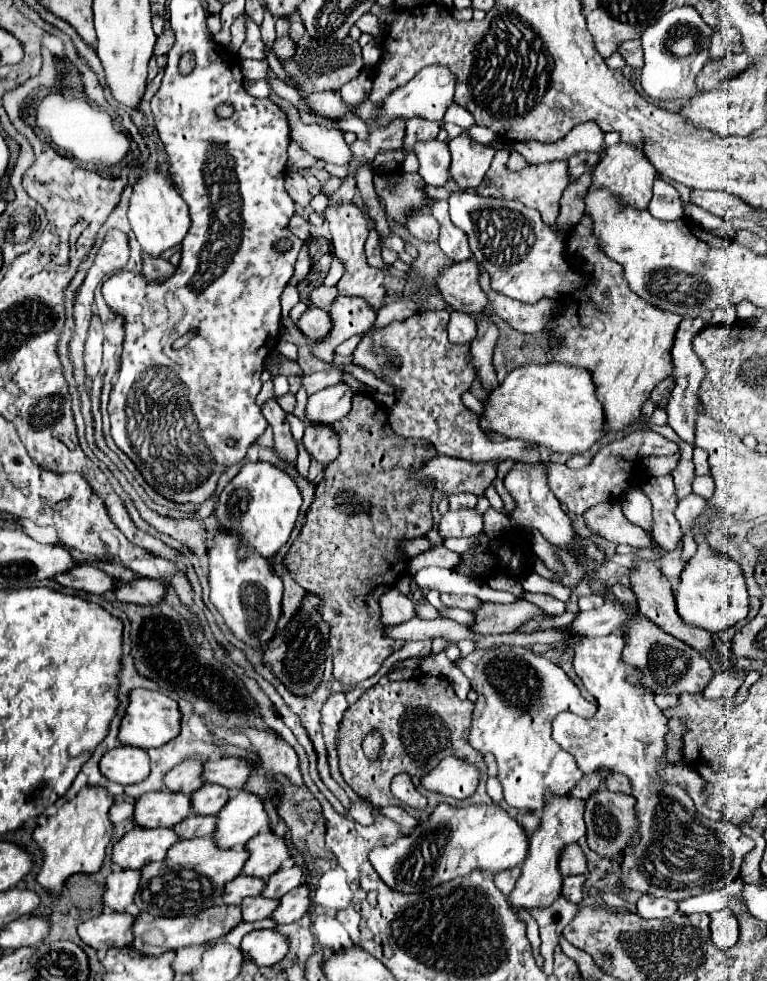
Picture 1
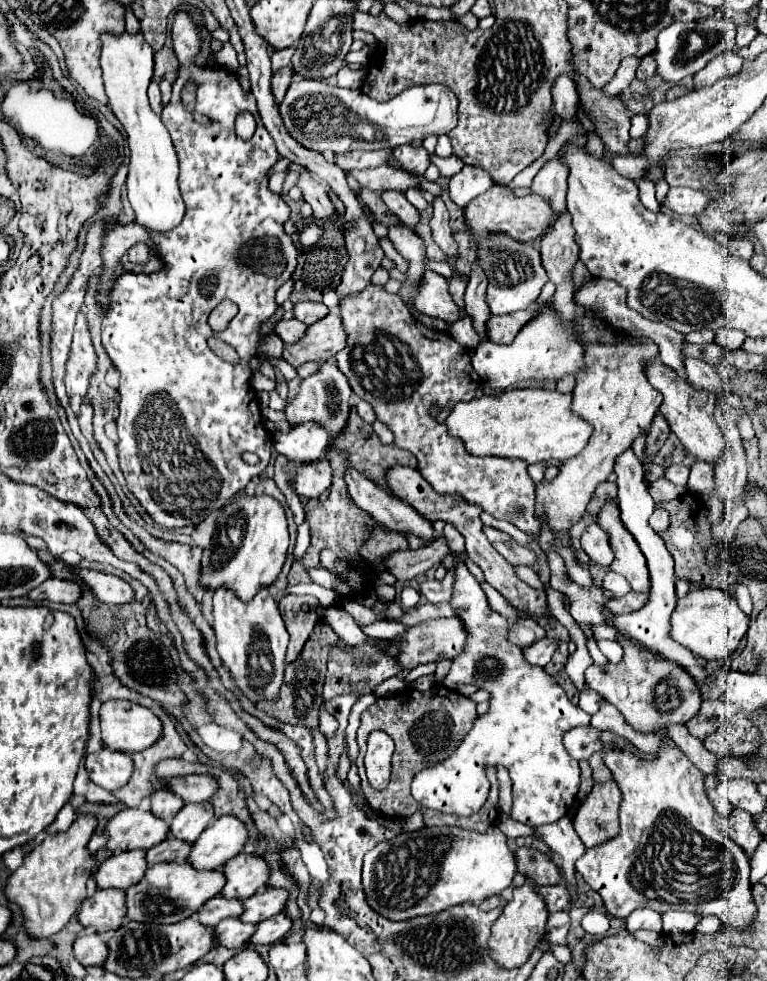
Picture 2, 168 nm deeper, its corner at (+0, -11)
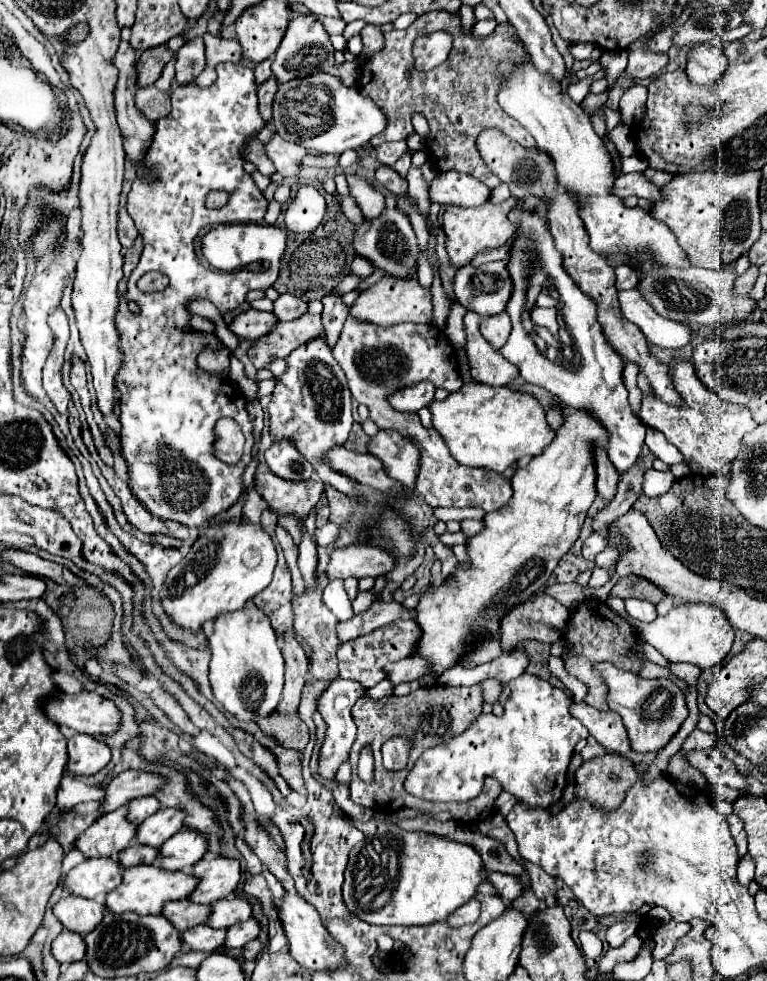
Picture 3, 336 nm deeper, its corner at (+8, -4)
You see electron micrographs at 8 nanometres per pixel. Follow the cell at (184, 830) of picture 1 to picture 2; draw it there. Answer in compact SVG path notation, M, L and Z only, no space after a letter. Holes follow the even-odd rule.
M169 835L165 841L161 841L159 845L155 845L149 851L149 865L155 863L165 863L165 861L177 861L183 863L185 857L189 857L189 851L193 849L191 841L181 841L173 835Z

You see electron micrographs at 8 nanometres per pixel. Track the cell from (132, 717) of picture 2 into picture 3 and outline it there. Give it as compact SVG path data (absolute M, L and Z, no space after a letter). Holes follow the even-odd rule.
M79 692L79 694L53 694L43 704L45 716L55 724L65 724L75 732L101 736L111 734L119 728L119 710L117 706L101 698L95 692Z

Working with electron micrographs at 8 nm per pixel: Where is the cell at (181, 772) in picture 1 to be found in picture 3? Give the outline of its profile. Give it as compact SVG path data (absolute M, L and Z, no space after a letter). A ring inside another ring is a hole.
M145 796L145 798L135 798L133 802L129 802L129 812L127 818L133 824L141 824L145 818L149 818L153 812L159 810L159 802L153 796Z

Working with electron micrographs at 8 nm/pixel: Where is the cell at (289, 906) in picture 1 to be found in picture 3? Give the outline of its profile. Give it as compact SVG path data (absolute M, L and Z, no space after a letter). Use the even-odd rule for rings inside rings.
M247 920L247 922L241 922L237 926L231 926L227 928L227 936L225 936L225 948L229 950L235 950L235 948L243 948L247 942L255 940L259 934L259 924L257 920Z

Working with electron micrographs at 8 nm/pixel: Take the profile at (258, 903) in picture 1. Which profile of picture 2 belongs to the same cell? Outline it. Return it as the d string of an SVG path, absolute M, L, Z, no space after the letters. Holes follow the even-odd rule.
M229 917L217 925L217 941L225 947L241 949L249 943L249 937L255 933L255 923L243 923L239 917Z

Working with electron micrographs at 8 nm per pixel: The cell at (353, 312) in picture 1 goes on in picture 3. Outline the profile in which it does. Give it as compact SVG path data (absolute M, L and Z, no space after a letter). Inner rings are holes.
M303 314L291 322L277 322L271 332L257 338L249 348L249 360L255 368L265 368L275 358L287 358L297 346L309 342L309 338L323 336L323 324L319 314Z

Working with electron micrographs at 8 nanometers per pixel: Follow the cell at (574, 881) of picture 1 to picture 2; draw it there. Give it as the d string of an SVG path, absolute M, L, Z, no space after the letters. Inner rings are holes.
M567 885L541 887L539 893L545 897L545 903L547 903L549 913L555 913L555 911L561 911L561 909L565 911L571 905L571 895L567 891Z

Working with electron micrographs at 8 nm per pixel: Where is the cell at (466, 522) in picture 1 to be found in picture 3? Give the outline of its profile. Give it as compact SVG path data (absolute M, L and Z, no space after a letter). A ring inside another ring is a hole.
M357 544L349 548L335 548L329 554L329 564L325 570L325 576L329 580L345 580L349 576L353 578L365 578L365 576L383 576L389 570L393 570L393 558L389 558L387 550L377 550L377 546L369 544Z

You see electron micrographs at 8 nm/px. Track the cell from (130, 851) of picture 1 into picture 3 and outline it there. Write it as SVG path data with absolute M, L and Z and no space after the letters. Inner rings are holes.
M113 858L85 860L67 872L63 884L75 896L103 900L109 890L115 890L115 886L121 884L121 866L117 866L117 860Z

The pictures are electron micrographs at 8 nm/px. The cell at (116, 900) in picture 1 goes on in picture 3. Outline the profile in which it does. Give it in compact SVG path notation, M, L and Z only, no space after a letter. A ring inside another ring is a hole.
M67 896L53 906L53 912L63 928L77 934L89 934L89 930L93 930L101 922L105 906L95 900Z

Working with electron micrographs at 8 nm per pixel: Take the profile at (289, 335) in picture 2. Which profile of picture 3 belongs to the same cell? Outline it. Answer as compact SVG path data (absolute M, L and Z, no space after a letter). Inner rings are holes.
M245 310L233 318L229 324L229 330L243 340L253 342L255 338L261 338L261 334L267 334L277 324L277 318L271 312L259 312L259 310Z

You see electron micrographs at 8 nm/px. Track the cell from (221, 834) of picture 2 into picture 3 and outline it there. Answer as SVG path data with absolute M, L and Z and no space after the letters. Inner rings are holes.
M183 828L175 836L163 842L157 856L157 866L163 870L181 870L189 872L195 862L207 852L207 840L203 834Z

